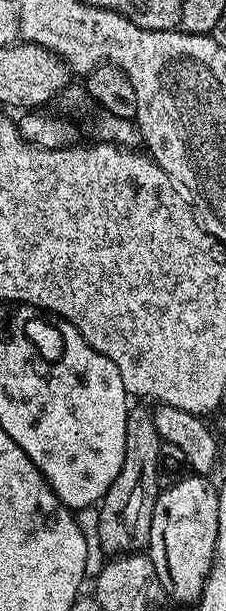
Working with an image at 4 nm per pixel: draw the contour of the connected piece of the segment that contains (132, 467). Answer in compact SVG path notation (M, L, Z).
M131 407L126 414L124 430L124 466L120 466L120 474L116 474L112 486L108 486L104 498L97 505L103 553L129 554L149 545L152 510L160 491L158 467L163 451L164 441L156 430L153 411L149 407Z

